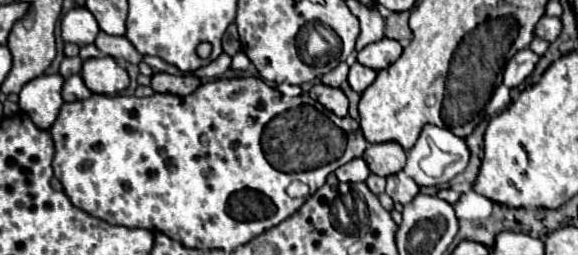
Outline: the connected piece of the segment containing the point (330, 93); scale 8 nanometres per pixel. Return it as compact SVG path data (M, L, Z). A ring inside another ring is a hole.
M318 83L318 85L314 85L310 89L310 97L318 99L326 109L334 111L336 115L342 115L342 117L348 115L348 99L346 99L346 95L340 89L326 87L326 85Z

